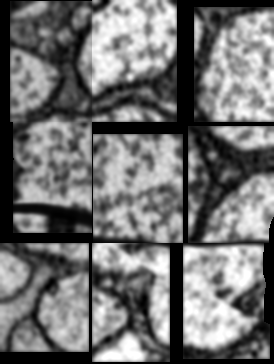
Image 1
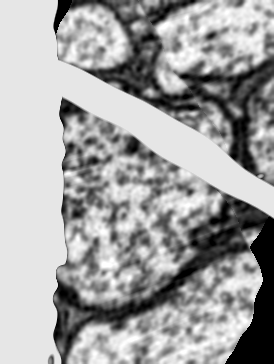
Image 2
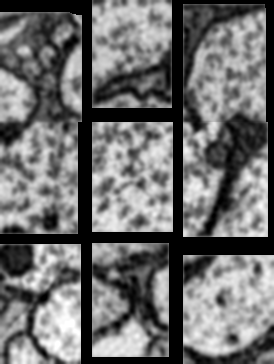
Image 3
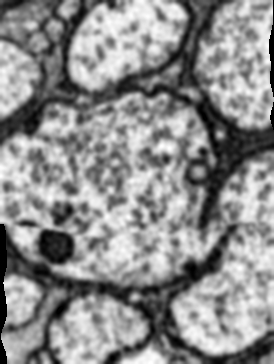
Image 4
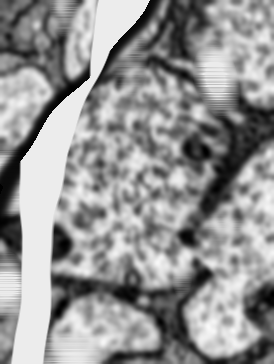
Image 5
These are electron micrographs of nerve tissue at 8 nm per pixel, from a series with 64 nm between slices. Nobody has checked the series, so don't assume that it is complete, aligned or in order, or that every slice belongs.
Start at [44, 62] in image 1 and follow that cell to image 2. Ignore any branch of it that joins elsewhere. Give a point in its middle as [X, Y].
[93, 39]

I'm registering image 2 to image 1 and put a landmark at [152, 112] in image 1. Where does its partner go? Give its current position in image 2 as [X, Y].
[212, 106]

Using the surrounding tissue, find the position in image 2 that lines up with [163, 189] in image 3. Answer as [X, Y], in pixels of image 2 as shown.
[136, 251]

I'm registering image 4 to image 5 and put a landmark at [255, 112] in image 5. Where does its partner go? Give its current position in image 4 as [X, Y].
[240, 128]

